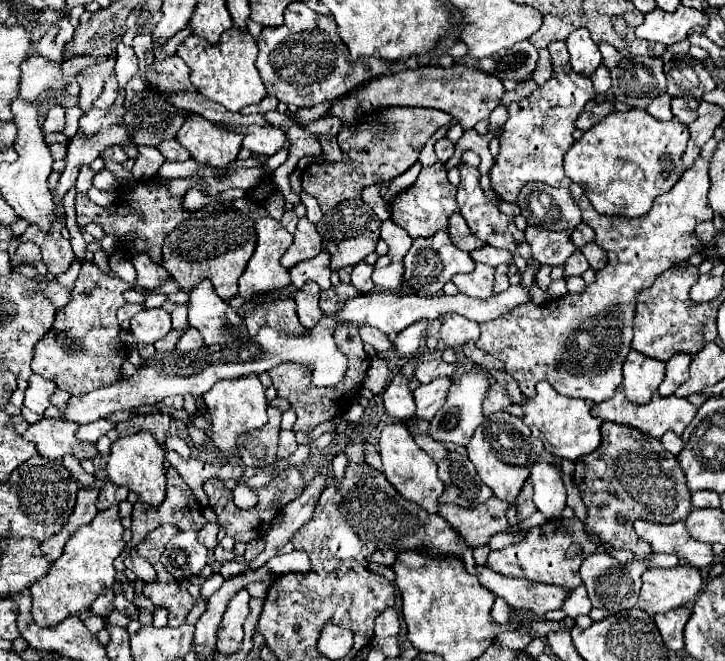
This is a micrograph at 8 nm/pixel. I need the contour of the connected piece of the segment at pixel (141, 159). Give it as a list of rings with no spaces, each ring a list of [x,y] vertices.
[[[139,146],[139,154],[135,158],[135,166],[133,166],[131,174],[137,180],[153,178],[157,174],[157,170],[161,168],[163,162],[165,162],[165,158],[161,156],[159,150],[151,150],[149,146]]]

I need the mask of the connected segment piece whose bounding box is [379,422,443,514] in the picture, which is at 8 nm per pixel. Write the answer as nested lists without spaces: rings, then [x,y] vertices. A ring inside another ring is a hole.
[[[403,422],[387,424],[381,430],[379,454],[383,458],[383,474],[395,486],[395,490],[401,496],[405,496],[405,500],[413,500],[421,508],[425,508],[427,512],[435,514],[439,510],[439,496],[443,492],[443,484],[441,484],[439,476],[437,476],[437,464],[427,452],[423,452],[413,442],[413,436],[409,434],[409,430],[407,430],[407,426]]]

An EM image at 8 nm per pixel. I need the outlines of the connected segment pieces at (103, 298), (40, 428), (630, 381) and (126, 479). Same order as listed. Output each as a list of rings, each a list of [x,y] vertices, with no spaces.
[[[93,262],[81,266],[71,302],[57,310],[53,328],[33,350],[33,372],[55,382],[57,390],[65,390],[71,396],[83,396],[97,388],[117,384],[121,378],[121,354],[125,360],[127,348],[119,340],[121,326],[115,312],[125,304],[123,292],[127,288],[133,286],[125,284],[113,270],[103,272]]]
[[[41,418],[39,422],[31,424],[23,438],[37,444],[37,450],[41,456],[49,460],[57,460],[65,454],[75,456],[77,460],[93,458],[97,454],[97,448],[93,444],[79,442],[75,438],[77,424],[69,420],[53,420],[53,418]]]
[[[629,352],[623,364],[623,392],[633,404],[647,404],[665,376],[665,364],[641,356],[639,352]]]
[[[137,432],[131,436],[121,436],[111,444],[111,452],[107,456],[107,474],[113,484],[127,486],[129,490],[139,494],[139,500],[151,506],[159,506],[165,498],[165,452],[155,442],[149,432]]]

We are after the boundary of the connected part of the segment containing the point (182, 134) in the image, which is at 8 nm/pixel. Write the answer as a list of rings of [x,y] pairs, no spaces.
[[[189,114],[177,132],[177,138],[185,148],[189,148],[193,160],[215,168],[223,168],[233,162],[243,142],[241,132],[221,128],[201,114]]]

